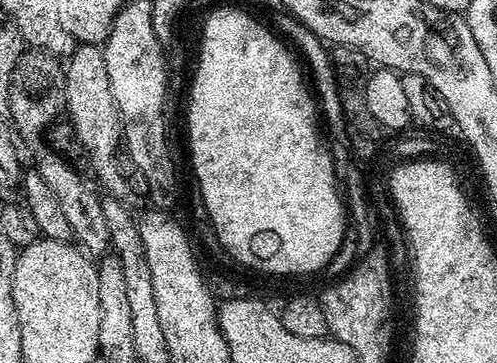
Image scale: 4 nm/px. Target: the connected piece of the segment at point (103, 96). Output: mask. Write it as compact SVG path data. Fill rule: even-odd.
M79 44L68 57L65 64L65 108L67 116L69 112L73 119L71 128L75 138L77 136L85 147L98 178L114 197L125 198L129 192L129 180L121 173L121 160L117 157L123 152L121 111L115 106L115 94L111 94L111 78L107 78L105 54L98 45Z

